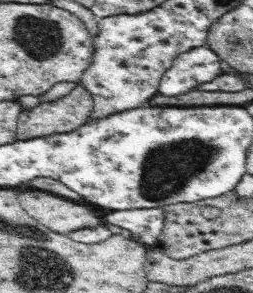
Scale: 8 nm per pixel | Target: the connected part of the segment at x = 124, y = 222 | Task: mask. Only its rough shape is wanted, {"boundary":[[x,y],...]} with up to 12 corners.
{"boundary":[[162,208],[117,210],[106,224],[129,230],[143,245],[156,243]]}

